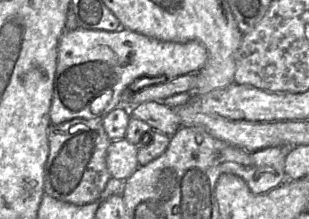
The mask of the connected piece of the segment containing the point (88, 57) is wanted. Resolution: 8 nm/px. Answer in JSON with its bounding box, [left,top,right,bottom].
[50,26,207,125]

